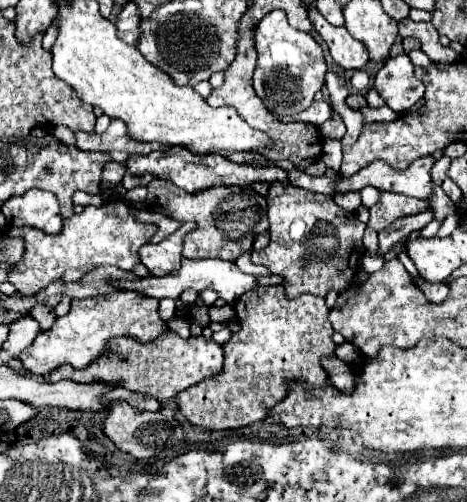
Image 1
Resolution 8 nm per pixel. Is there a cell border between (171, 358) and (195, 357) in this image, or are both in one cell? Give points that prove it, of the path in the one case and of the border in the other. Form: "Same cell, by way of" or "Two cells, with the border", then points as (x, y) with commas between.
Same cell, by way of (189, 358)

